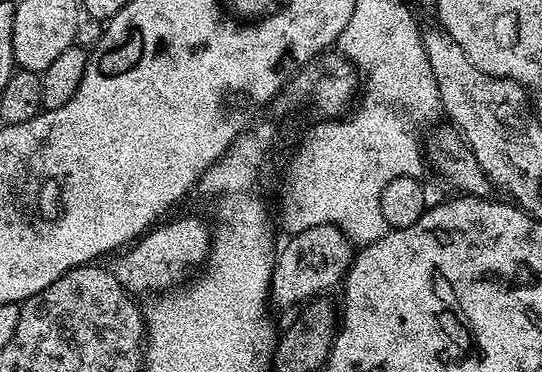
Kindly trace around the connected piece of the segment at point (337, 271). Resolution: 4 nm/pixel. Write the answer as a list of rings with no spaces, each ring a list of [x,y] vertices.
[[[318,225],[289,236],[286,248],[276,255],[274,273],[270,278],[269,302],[281,309],[294,304],[305,304],[307,301],[326,293],[329,287],[343,282],[346,272],[350,270],[356,254],[355,244],[350,242],[339,227]]]

